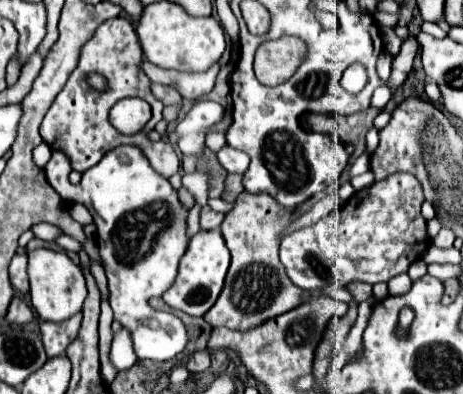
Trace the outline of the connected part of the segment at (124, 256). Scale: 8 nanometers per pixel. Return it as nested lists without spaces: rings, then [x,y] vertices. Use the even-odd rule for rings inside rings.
[[[119,146],[111,150],[109,154],[105,154],[103,160],[95,168],[89,168],[87,172],[83,172],[83,180],[77,186],[69,182],[69,162],[67,162],[67,156],[61,152],[53,152],[51,160],[45,166],[45,172],[47,172],[49,184],[59,192],[65,204],[69,202],[83,204],[93,214],[93,222],[97,226],[97,246],[101,250],[105,274],[109,280],[109,292],[111,292],[109,304],[113,308],[115,320],[119,320],[123,326],[131,330],[135,354],[141,360],[157,360],[157,362],[175,358],[187,346],[187,330],[183,322],[169,312],[157,312],[147,304],[151,296],[161,296],[175,282],[179,260],[185,254],[187,244],[189,244],[185,236],[187,210],[177,200],[177,192],[171,188],[169,180],[157,174],[151,168],[145,154],[137,150],[135,146]],[[119,156],[129,158],[129,162],[127,164],[121,162]]]

